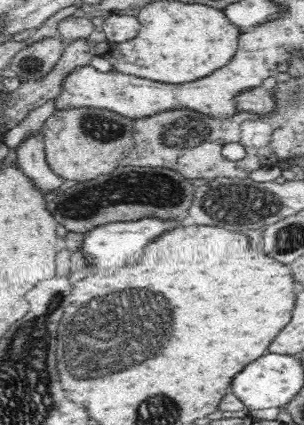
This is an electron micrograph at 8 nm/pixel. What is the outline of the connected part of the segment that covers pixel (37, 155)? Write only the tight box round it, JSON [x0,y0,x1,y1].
[16,134,67,193]

